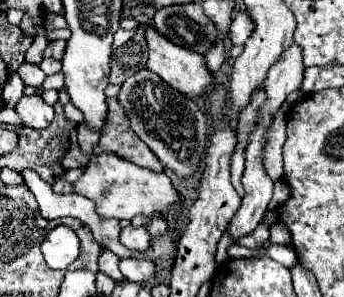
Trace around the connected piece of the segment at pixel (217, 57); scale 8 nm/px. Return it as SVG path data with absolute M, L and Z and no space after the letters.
M223 37L215 43L215 47L213 47L213 51L209 51L209 55L205 55L205 59L207 59L207 67L211 69L211 71L219 71L221 69L221 65L223 65L223 61L225 61L225 47L223 47Z

